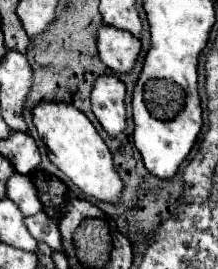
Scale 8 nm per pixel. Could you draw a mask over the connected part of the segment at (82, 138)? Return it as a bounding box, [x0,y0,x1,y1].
[32,103,124,203]

